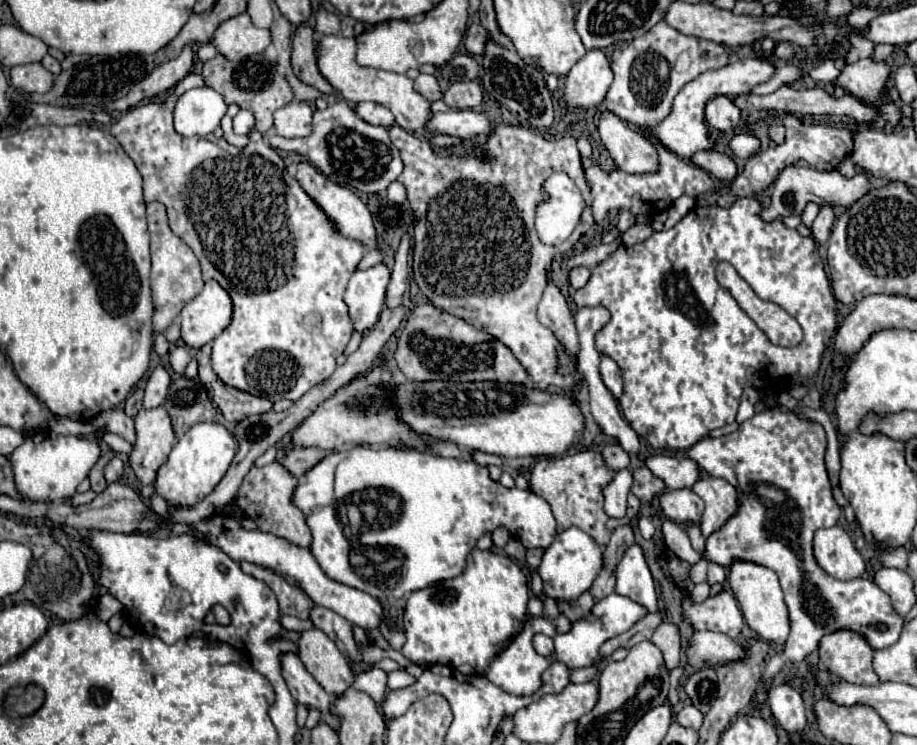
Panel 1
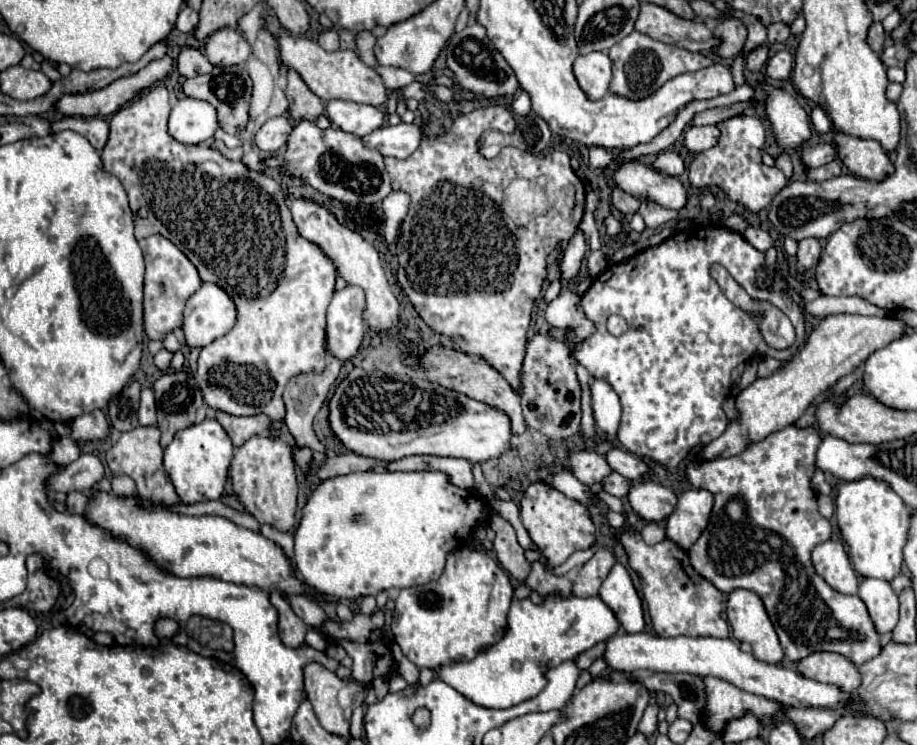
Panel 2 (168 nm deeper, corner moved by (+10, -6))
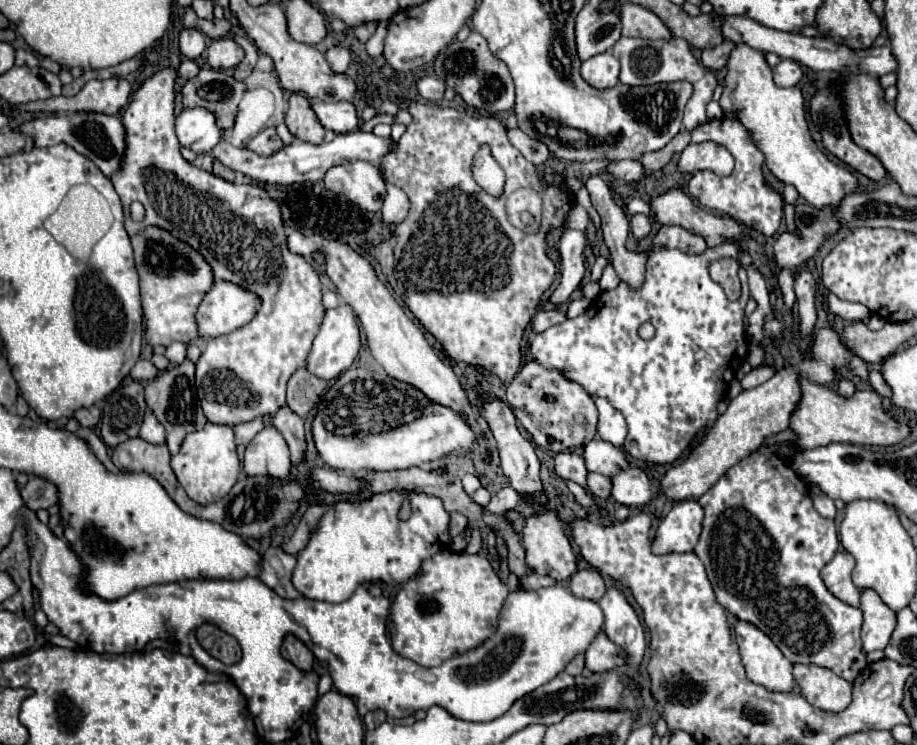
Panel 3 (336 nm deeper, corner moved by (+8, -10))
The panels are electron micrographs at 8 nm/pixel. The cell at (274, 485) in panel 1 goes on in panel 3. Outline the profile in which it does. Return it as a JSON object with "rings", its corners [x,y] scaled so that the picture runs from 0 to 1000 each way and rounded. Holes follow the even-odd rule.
{"rings":[[[289,572],[269,599],[265,634],[269,639],[296,639],[304,647],[313,647],[317,639],[315,601],[309,585],[298,574]]]}

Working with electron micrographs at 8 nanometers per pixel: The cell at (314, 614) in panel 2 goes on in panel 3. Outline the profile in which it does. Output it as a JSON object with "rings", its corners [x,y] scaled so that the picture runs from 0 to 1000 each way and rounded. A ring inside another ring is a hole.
{"rings":[[[293,733],[287,744],[287,768],[285,781],[298,789],[306,803],[328,803],[324,789],[317,781],[317,770],[322,762],[322,746],[309,741],[302,733]]]}

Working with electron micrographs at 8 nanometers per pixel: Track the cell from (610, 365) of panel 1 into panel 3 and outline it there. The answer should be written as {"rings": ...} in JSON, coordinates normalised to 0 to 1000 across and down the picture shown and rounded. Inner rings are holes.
{"rings":[[[651,534],[649,542],[653,550],[653,569],[651,569],[653,588],[666,593],[668,599],[679,599],[679,591],[684,585],[684,569],[679,556],[673,548],[668,548],[662,534]]]}

